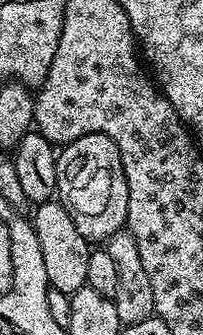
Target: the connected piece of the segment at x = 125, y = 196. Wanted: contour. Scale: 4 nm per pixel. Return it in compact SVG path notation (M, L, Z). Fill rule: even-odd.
M98 132L97 134L85 134L73 142L62 145L58 149L55 165L57 166L57 178L59 186L57 199L59 203L69 210L69 218L77 225L77 231L89 242L106 242L117 232L124 231L129 210L129 186L125 182L125 170L121 162L121 150L113 138Z

